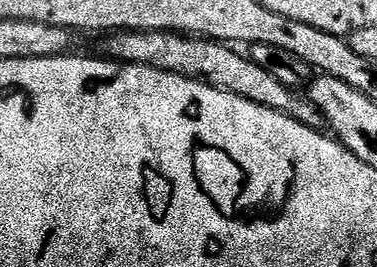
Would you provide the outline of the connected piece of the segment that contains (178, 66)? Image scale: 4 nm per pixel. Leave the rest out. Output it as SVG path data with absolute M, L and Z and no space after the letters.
M123 31L111 34L107 39L110 40L106 43L105 54L111 60L188 77L212 89L227 91L236 97L244 97L256 105L264 105L268 109L284 113L300 121L300 125L308 125L308 129L313 131L327 130L326 118L305 94L299 93L295 88L287 87L279 76L277 79L268 68L261 67L256 60L249 59L246 55L241 55L238 52L241 50L233 46L217 43L215 39L187 37L173 31Z

